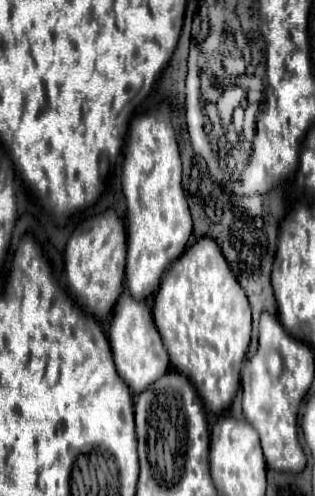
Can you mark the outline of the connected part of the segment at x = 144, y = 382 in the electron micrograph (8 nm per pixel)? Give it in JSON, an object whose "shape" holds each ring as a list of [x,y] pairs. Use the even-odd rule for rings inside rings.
{"shape":[[[125,292],[121,294],[113,310],[113,318],[109,326],[109,344],[111,344],[117,372],[129,384],[135,396],[139,396],[145,388],[155,384],[169,370],[169,356],[161,342],[161,336],[157,334],[157,328],[153,326],[153,316],[149,306],[145,302],[133,302],[133,298],[129,298],[129,294]]]}

